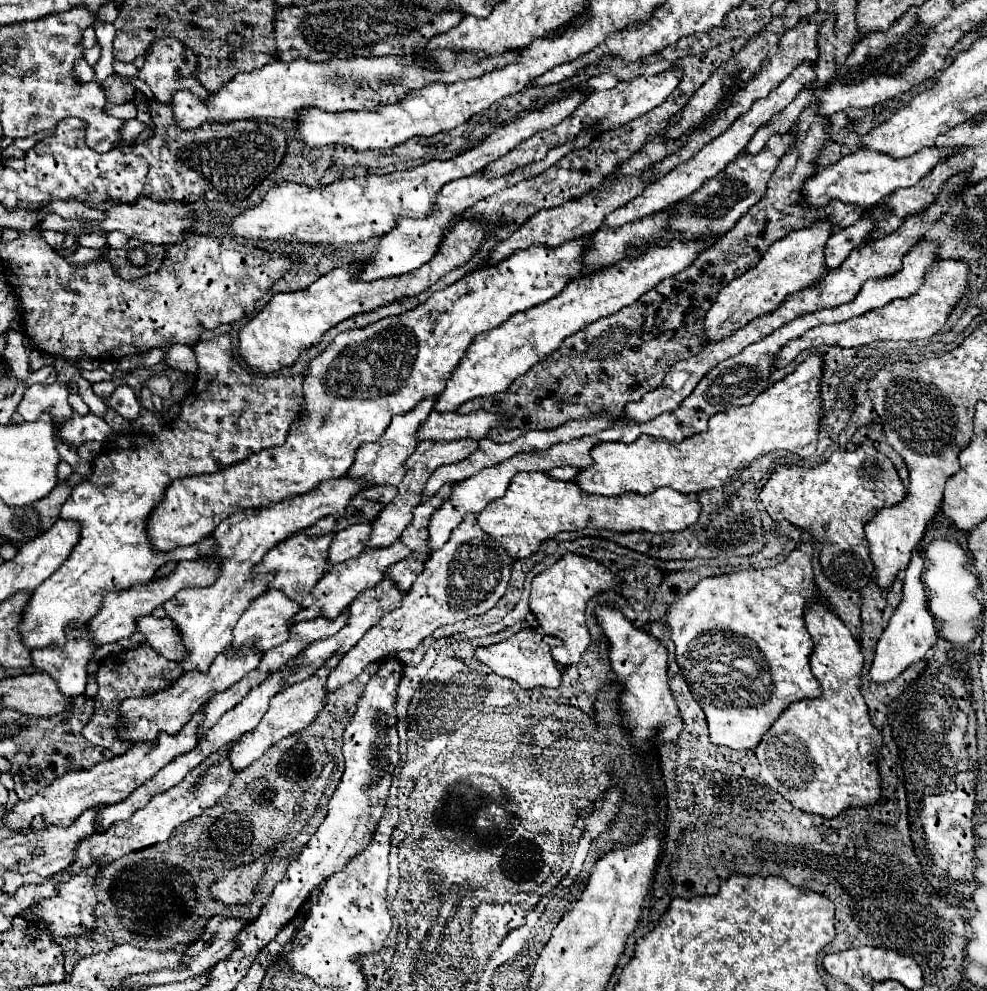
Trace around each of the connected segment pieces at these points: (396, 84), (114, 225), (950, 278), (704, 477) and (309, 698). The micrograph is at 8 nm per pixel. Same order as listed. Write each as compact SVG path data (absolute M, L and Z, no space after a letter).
M441 49L431 55L439 71L427 71L425 63L415 63L415 57L389 55L389 57L365 57L365 59L329 59L323 63L309 63L307 59L297 59L293 63L273 61L251 73L239 73L235 79L223 83L219 91L201 99L193 91L181 89L175 93L171 107L173 119L179 129L195 129L203 123L231 123L237 119L295 119L299 109L319 107L323 111L373 111L381 103L395 103L399 97L413 89L421 89L433 81L455 83L471 77L479 77L497 67L509 65L517 59L515 51L499 57L487 59L485 55L459 55L457 51Z
M141 197L135 203L113 203L107 211L105 211L105 219L103 221L93 221L93 219L63 219L61 215L47 215L41 223L39 223L39 231L61 231L61 233L69 233L69 231L87 231L87 229L95 229L101 233L111 233L111 231L121 231L127 237L135 237L141 243L151 243L151 245L173 245L183 241L183 233L191 227L193 223L193 213L183 205L183 203L157 203L149 197Z
M939 261L935 267L927 269L925 281L919 287L919 291L907 299L895 299L895 303L887 303L887 307L879 307L875 311L867 311L867 315L859 315L855 319L843 321L843 323L833 323L833 325L819 325L807 331L803 337L787 343L775 353L773 367L781 369L787 367L801 351L819 347L819 345L839 345L839 347L859 347L867 345L873 341L913 341L913 339L929 339L933 333L943 329L943 323L951 311L951 307L957 303L957 299L965 293L967 289L967 273L969 265L965 261Z
M809 355L797 367L797 371L773 383L767 391L757 395L757 399L751 405L733 407L729 411L715 413L709 419L707 431L691 435L683 439L681 443L671 443L671 441L661 441L661 439L651 439L651 437L639 437L637 441L629 445L627 443L599 443L591 449L593 465L581 469L573 481L579 487L587 487L587 491L601 493L601 495L621 495L627 491L647 495L657 487L671 487L675 491L705 491L711 487L725 485L727 479L733 477L735 469L743 469L751 461L775 449L787 449L801 457L809 457L817 447L817 431L819 431L819 421L821 421L821 399L819 399L821 365L823 361L819 355Z
M333 655L331 659L327 659L309 679L305 681L299 681L291 687L287 687L281 695L275 695L269 703L269 709L267 713L263 715L261 723L253 729L253 731L247 731L247 735L241 735L241 739L229 749L227 753L227 759L231 761L231 767L233 771L239 771L239 769L245 769L249 767L255 759L259 759L271 745L275 745L277 741L281 741L283 737L295 733L295 731L301 731L305 729L315 717L317 717L317 711L321 711L323 707L323 701L325 701L325 681L329 677L329 671L339 663L341 655Z

